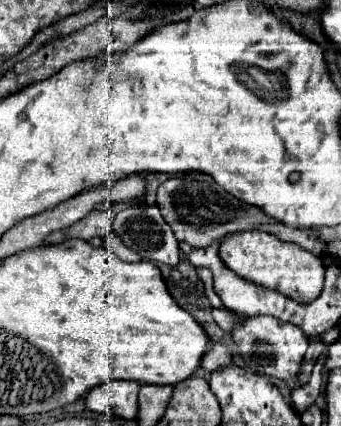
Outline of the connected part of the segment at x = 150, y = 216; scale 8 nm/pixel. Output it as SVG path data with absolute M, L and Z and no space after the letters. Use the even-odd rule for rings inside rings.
M139 206L139 208L125 208L115 214L113 220L113 232L125 242L125 246L131 246L131 250L139 252L141 258L157 262L157 264L167 264L175 268L179 264L179 246L177 238L171 230L171 226L163 220L159 206Z

